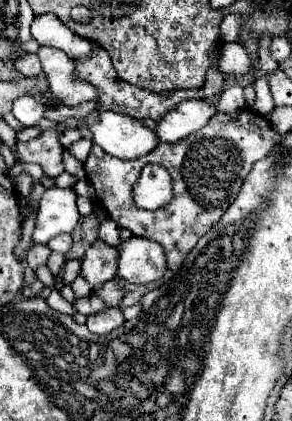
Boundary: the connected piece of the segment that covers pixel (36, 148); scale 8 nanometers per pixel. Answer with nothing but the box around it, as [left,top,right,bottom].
[17,117,81,177]

